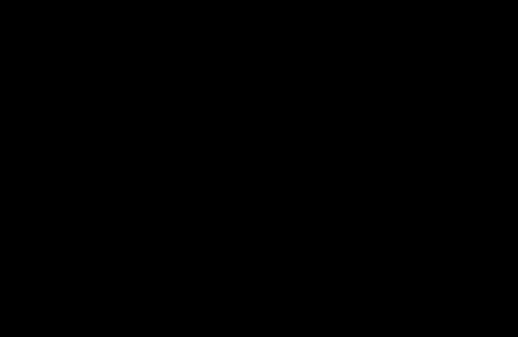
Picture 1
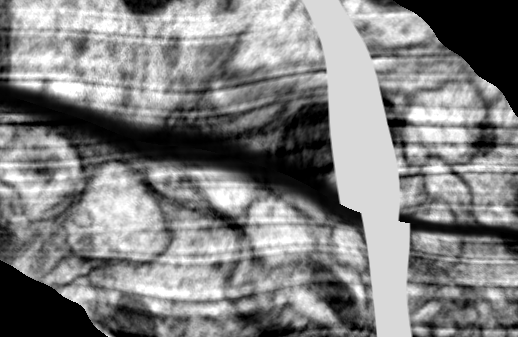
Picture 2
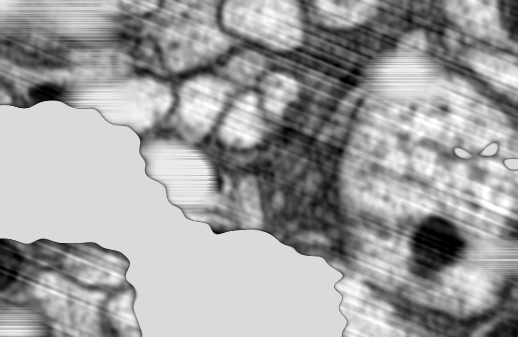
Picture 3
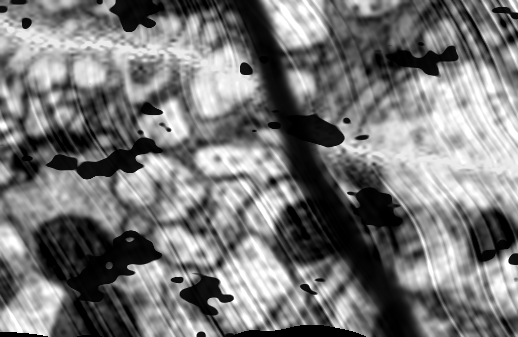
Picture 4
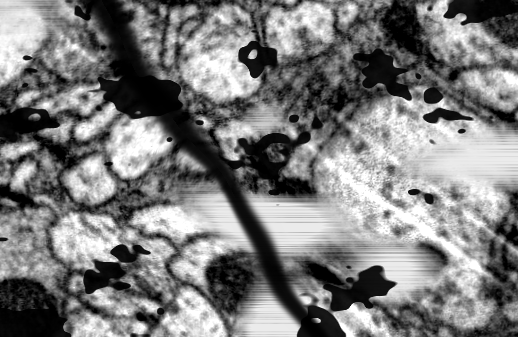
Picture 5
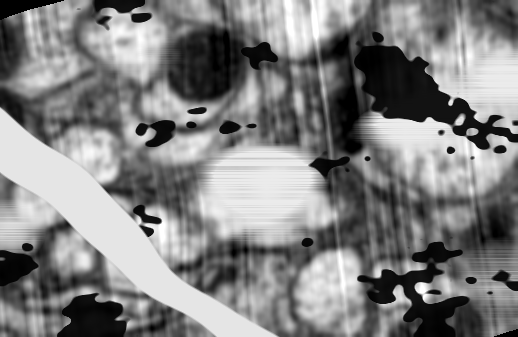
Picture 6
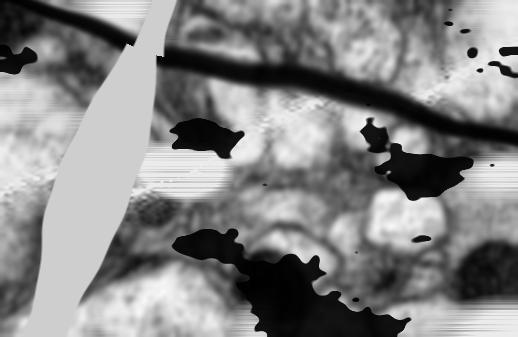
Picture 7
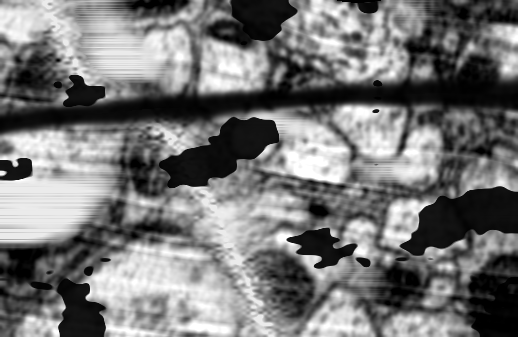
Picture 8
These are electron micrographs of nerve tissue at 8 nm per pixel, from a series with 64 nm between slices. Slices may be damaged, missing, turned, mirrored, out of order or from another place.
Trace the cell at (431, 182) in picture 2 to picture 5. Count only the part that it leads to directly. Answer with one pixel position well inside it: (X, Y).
(107, 296)

